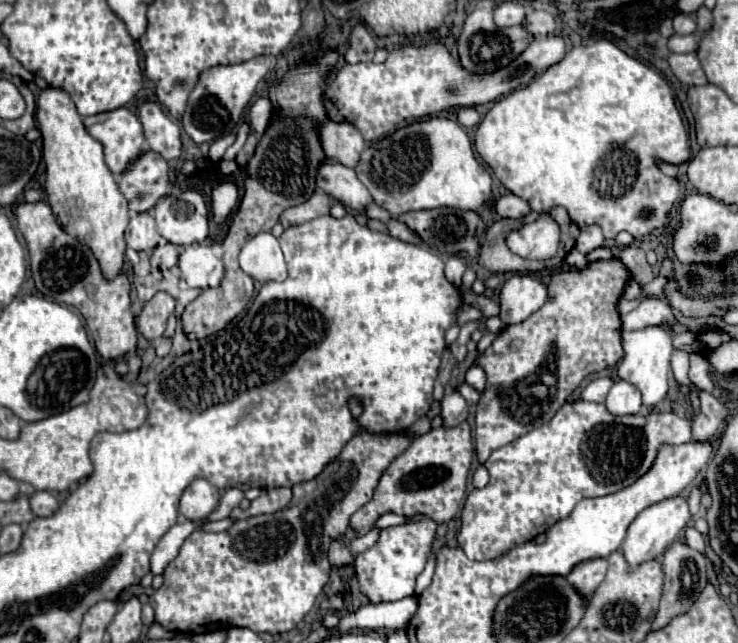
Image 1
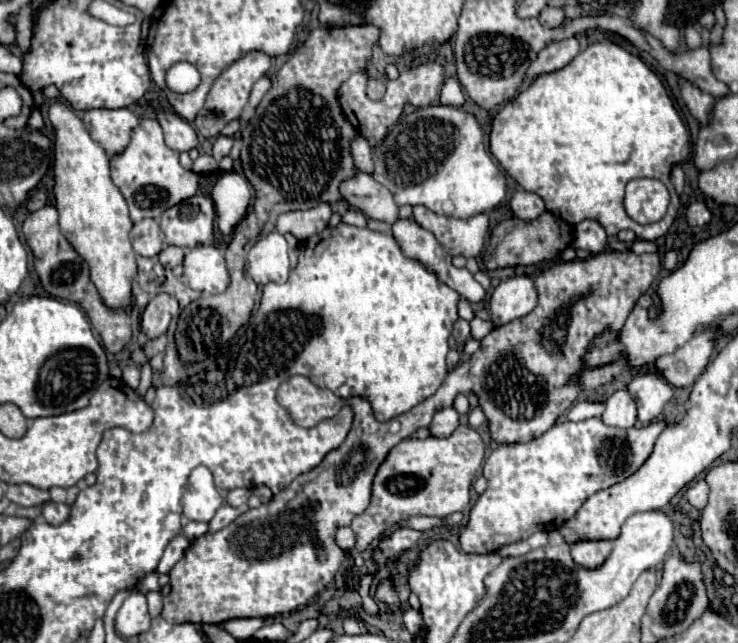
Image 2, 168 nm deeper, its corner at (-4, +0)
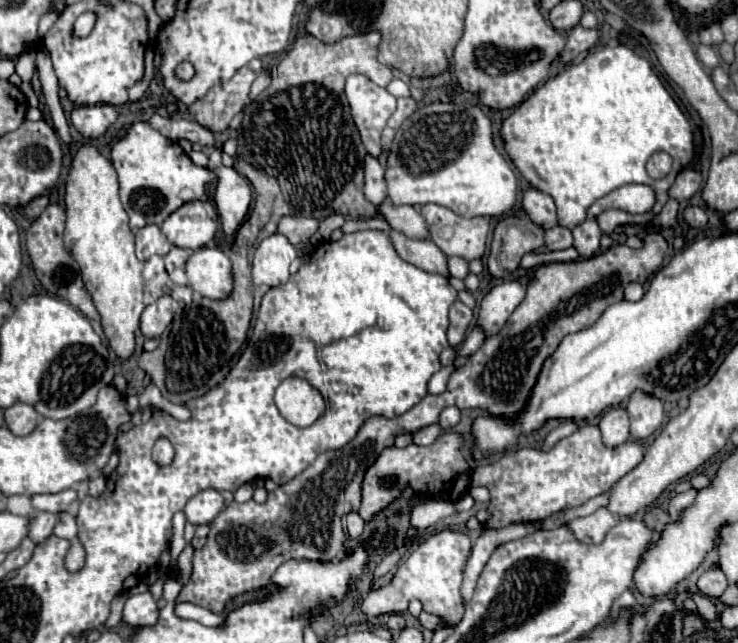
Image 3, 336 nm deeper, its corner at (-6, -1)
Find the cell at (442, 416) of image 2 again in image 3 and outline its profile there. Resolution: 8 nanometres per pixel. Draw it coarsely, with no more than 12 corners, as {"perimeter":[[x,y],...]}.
{"perimeter":[[430,424],[412,434],[412,444],[430,446],[444,430]]}

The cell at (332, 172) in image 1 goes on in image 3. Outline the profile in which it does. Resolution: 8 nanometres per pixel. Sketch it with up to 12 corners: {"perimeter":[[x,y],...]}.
{"perimeter":[[412,206],[380,210],[388,224],[414,240],[428,238],[428,224]]}

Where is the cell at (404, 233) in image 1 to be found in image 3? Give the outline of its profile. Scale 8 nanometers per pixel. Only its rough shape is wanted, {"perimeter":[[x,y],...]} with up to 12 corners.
{"perimeter":[[396,230],[390,240],[402,260],[448,276],[448,258],[432,240]]}

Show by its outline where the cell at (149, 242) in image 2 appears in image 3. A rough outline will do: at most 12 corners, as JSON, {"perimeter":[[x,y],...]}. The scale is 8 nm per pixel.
{"perimeter":[[154,224],[136,232],[136,256],[148,260],[172,246]]}

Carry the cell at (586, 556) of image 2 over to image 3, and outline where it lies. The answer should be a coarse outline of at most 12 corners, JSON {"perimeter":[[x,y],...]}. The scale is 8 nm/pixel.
{"perimeter":[[608,508],[568,522],[580,542],[600,544],[618,522]]}

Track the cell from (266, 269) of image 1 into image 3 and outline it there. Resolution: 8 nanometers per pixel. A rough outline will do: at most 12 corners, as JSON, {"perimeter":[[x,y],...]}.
{"perimeter":[[282,234],[260,242],[252,260],[256,286],[282,286],[298,256]]}

